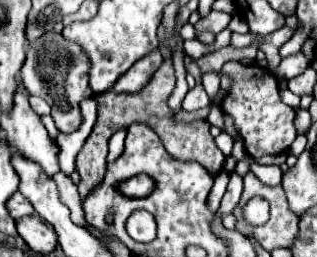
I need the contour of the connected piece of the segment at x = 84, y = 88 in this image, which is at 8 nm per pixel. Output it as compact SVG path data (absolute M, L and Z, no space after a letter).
M45 33L37 41L33 41L27 49L27 59L21 71L21 83L29 91L29 95L43 97L51 105L51 117L59 131L71 133L81 125L79 103L85 97L93 97L89 87L89 59L87 55L71 41L63 39L59 33Z

